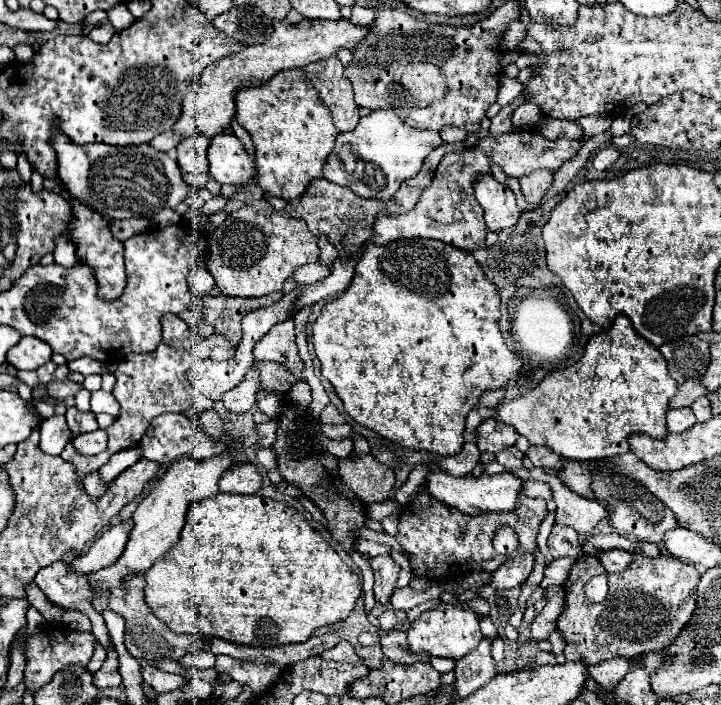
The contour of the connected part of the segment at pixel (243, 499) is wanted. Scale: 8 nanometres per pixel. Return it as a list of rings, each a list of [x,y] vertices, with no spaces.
[[[218,493],[218,497],[196,501],[188,511],[186,525],[180,533],[180,541],[164,557],[160,557],[160,561],[156,561],[156,565],[152,565],[152,569],[148,569],[148,573],[144,573],[144,577],[146,577],[146,589],[144,589],[146,605],[174,633],[204,633],[208,637],[220,637],[220,639],[240,643],[240,645],[250,645],[250,647],[276,647],[276,645],[286,645],[286,643],[304,643],[318,629],[344,621],[352,613],[358,597],[362,595],[358,575],[350,571],[350,567],[328,545],[328,541],[322,537],[322,533],[312,529],[302,515],[292,515],[290,505],[284,505],[284,503],[278,503],[268,497],[260,497],[260,495]]]

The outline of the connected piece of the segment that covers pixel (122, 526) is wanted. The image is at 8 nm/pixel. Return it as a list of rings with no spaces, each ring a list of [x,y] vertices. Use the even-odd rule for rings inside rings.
[[[128,519],[110,527],[106,533],[100,535],[100,539],[94,541],[94,545],[86,555],[80,555],[76,557],[76,561],[72,561],[70,571],[94,573],[116,563],[120,553],[124,553],[124,545],[128,541],[128,531],[132,531],[132,525],[134,521]]]

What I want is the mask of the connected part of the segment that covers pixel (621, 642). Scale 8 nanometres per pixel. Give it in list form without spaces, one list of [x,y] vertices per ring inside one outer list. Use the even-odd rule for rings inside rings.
[[[582,555],[564,583],[566,607],[558,617],[558,629],[566,639],[564,657],[568,661],[584,661],[592,667],[614,657],[634,659],[642,653],[660,651],[672,645],[696,609],[700,573],[694,565],[682,563],[680,559],[668,555],[634,555],[632,565],[628,565],[624,573],[608,575],[608,603],[592,603],[584,595],[584,585],[590,577],[600,573],[600,561],[594,555]]]

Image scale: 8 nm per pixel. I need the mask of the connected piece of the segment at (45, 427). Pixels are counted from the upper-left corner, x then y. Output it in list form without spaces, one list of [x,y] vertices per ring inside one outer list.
[[[52,415],[40,425],[40,449],[48,455],[60,455],[66,443],[70,441],[70,429],[64,415]]]

